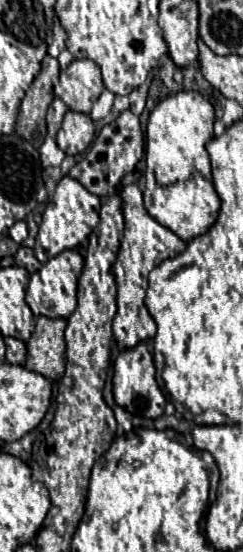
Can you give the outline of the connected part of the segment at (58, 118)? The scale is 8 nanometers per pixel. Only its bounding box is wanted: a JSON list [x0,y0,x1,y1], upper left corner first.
[47,99,67,137]

